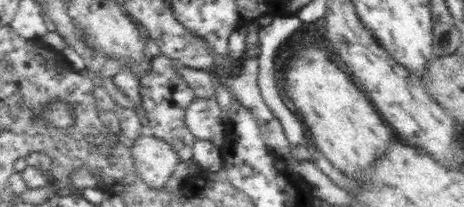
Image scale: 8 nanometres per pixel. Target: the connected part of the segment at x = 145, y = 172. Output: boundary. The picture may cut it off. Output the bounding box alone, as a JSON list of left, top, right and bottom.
[131,132,181,189]

